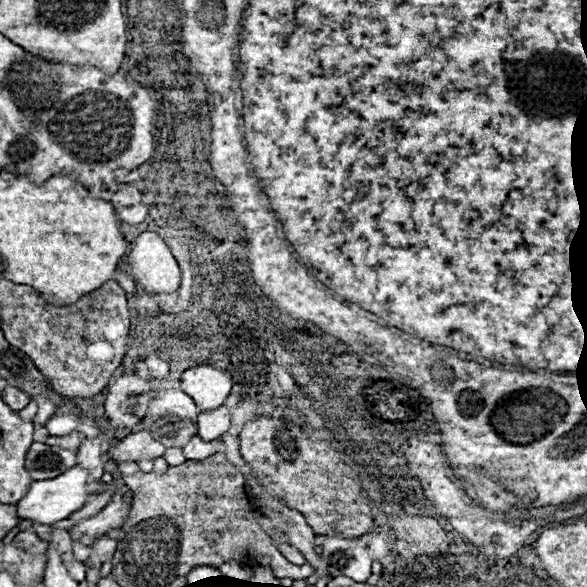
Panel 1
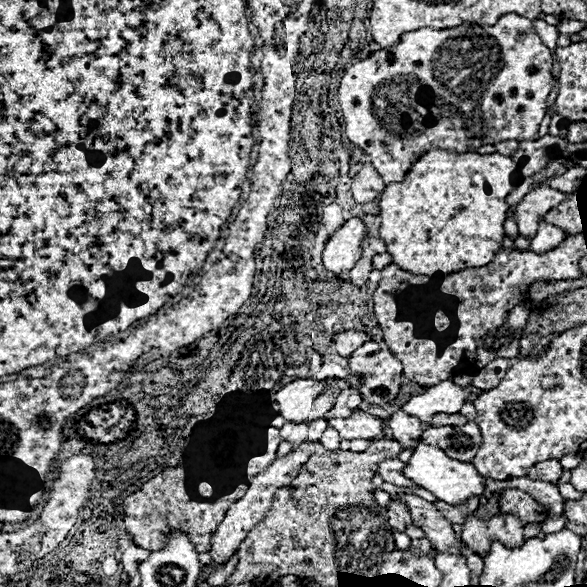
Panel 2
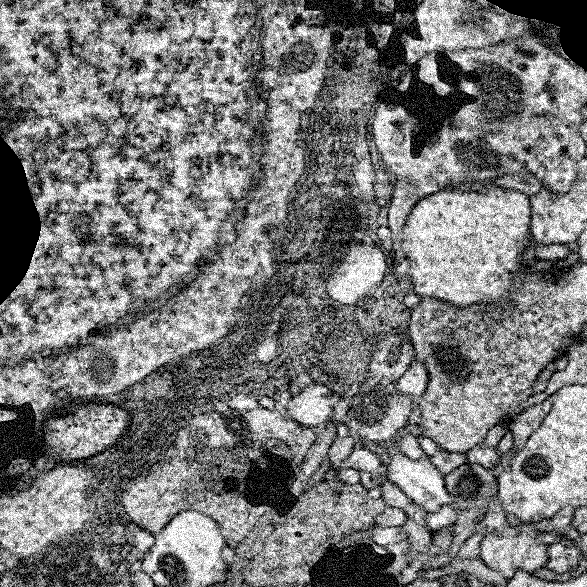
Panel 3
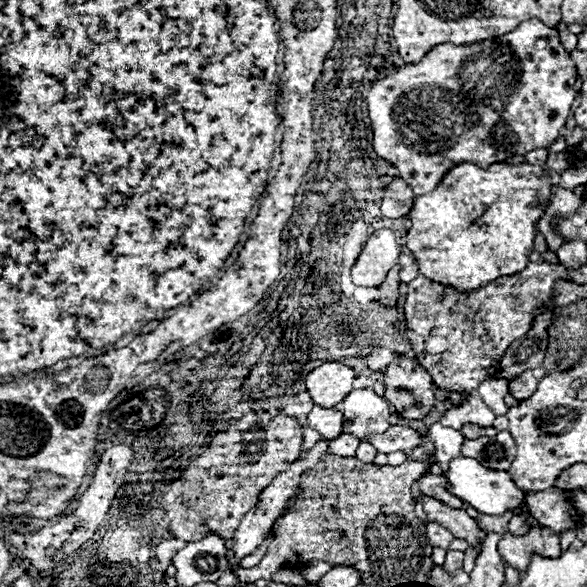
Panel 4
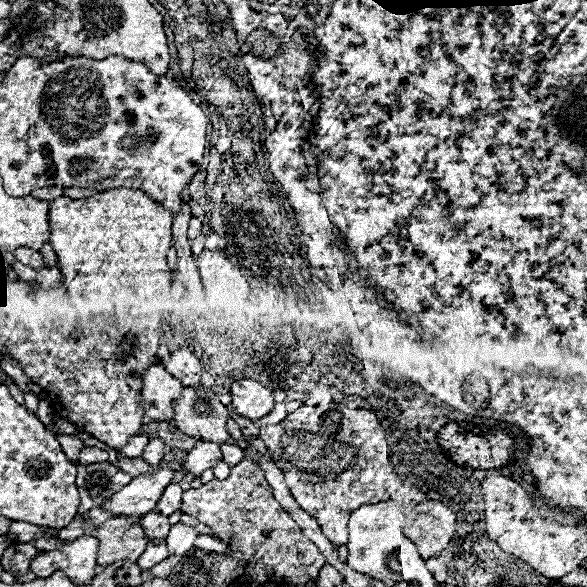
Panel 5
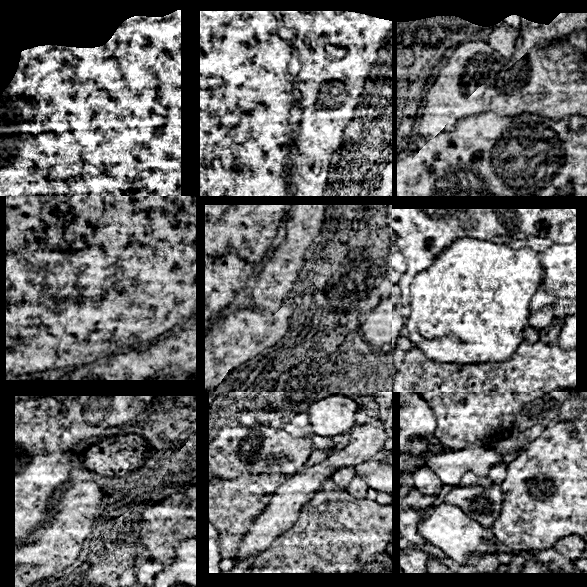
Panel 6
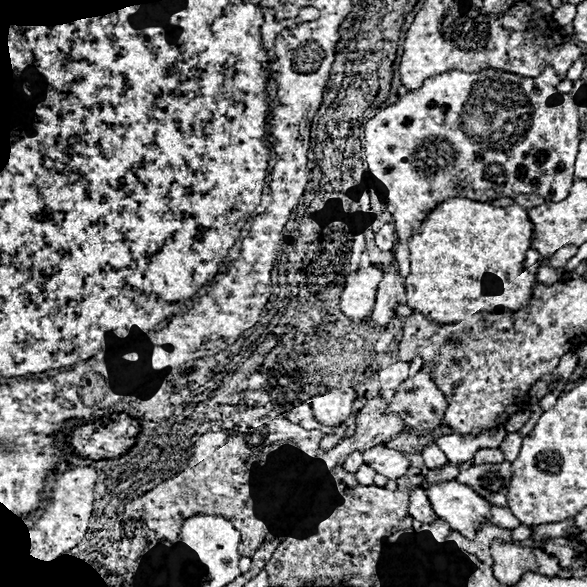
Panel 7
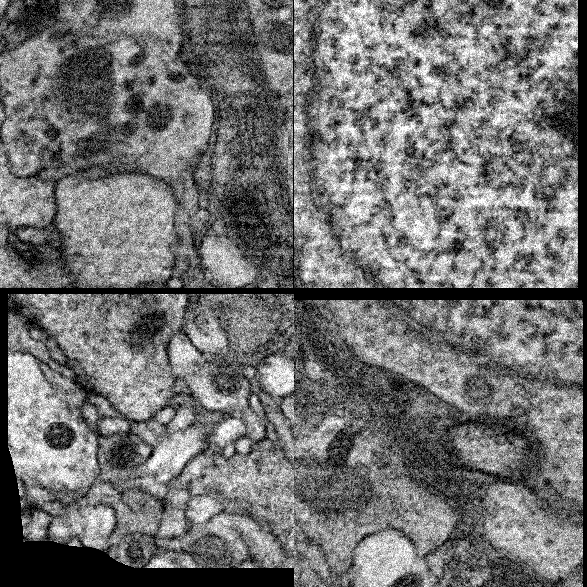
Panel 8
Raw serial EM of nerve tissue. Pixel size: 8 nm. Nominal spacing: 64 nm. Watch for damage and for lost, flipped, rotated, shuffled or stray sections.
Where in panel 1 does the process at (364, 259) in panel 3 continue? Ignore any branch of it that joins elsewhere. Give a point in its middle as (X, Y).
(150, 264)

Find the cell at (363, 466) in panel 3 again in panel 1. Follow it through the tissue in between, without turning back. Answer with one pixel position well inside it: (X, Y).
(135, 447)

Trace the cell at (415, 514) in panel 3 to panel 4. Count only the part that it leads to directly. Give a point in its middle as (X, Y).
(439, 538)

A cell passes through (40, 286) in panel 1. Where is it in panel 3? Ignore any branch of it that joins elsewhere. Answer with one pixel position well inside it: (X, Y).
(462, 247)

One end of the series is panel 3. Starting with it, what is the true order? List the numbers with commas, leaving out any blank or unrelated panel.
3, 8, 5, 7, 6, 2, 4, 1

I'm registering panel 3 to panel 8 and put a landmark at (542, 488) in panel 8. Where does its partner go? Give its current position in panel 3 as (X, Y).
(38, 470)

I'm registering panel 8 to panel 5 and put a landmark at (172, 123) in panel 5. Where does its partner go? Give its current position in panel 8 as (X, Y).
(179, 111)

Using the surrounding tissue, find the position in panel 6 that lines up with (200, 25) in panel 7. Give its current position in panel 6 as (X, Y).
(221, 56)

